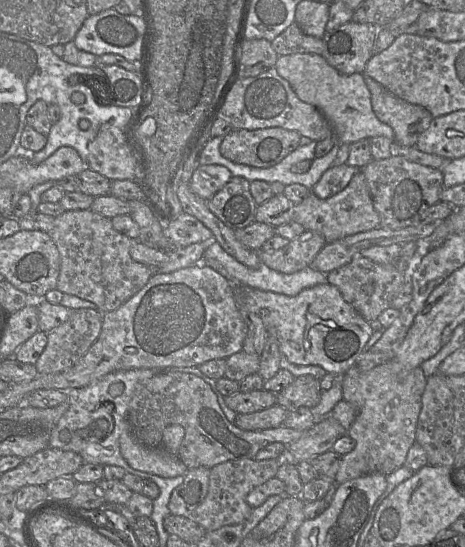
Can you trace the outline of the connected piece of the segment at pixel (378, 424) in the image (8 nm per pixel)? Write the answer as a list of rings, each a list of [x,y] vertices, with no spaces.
[[[394,359],[368,371],[360,371],[356,365],[348,369],[342,379],[342,397],[357,410],[356,418],[347,430],[347,435],[355,441],[355,447],[351,452],[342,455],[335,484],[369,474],[380,473],[387,476],[404,465],[410,447],[416,442],[416,426],[426,382],[427,377],[420,366],[405,369]]]

